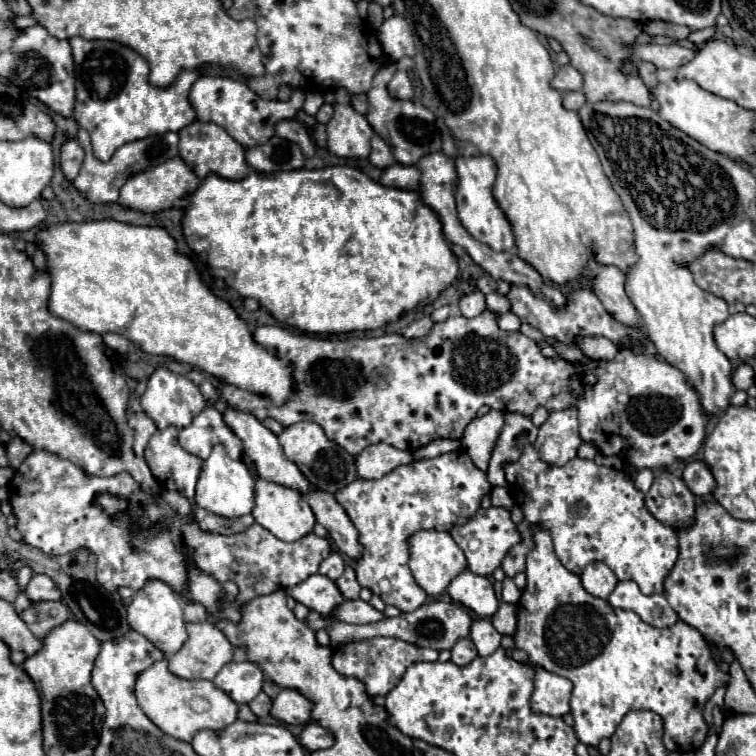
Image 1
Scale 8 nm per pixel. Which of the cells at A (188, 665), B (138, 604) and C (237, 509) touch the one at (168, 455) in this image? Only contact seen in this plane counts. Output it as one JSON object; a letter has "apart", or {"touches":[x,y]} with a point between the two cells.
{"A":"apart","B":"apart","C":{"touches":[197,479]}}

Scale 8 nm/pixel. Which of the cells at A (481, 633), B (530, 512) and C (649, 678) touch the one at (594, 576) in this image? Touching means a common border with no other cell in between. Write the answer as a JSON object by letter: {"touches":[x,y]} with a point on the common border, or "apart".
{"A":"apart","B":{"touches":[605,564]},"C":{"touches":[589,592]}}

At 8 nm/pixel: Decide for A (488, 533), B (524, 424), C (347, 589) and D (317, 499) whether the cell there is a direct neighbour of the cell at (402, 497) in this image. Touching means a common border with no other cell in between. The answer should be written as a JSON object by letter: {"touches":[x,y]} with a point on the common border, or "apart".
{"A":{"touches":[466,520]},"B":{"touches":[488,480]},"C":{"touches":[356,575]},"D":{"touches":[353,526]}}

